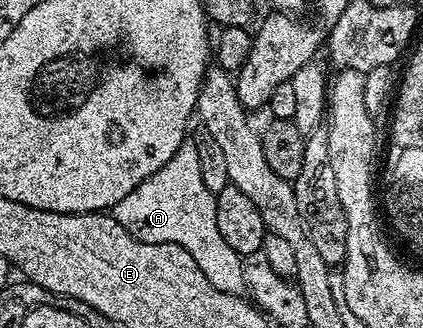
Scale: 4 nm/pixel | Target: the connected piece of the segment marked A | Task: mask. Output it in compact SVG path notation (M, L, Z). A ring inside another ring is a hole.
M185 143L165 163L165 167L149 175L121 203L117 203L113 216L129 235L141 239L145 243L177 243L177 247L185 247L197 267L217 287L217 291L226 293L248 292L247 280L243 274L243 257L229 243L225 243L221 230L217 227L217 203L215 194L211 193L201 177L201 162L198 158L198 144Z

